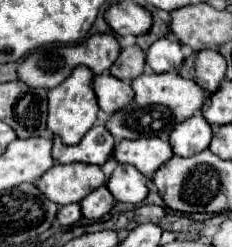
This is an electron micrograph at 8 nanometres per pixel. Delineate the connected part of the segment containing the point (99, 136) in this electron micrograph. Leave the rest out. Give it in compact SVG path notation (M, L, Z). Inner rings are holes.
M100 120L96 126L80 140L80 144L66 146L58 136L54 136L54 150L52 156L60 164L70 164L70 162L84 162L84 164L96 164L102 166L112 158L114 150L114 136L110 136L106 124Z

